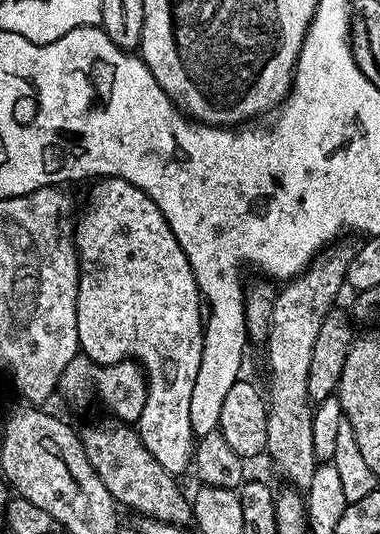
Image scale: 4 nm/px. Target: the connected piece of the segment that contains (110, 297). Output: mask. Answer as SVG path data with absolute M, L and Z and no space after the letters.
M113 177L103 178L93 187L90 199L94 204L77 216L73 232L74 246L78 249L78 346L81 354L96 365L127 361L140 364L146 373L146 400L144 413L140 413L136 424L137 433L148 453L164 465L169 475L178 477L185 467L187 470L191 466L196 442L192 421L188 421L188 404L192 402L192 385L196 385L196 369L200 369L202 356L204 303L198 282L164 213L140 188Z

